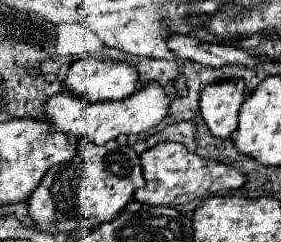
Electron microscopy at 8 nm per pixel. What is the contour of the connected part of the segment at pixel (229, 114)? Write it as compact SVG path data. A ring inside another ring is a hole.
M224 80L206 86L200 92L200 114L212 136L230 138L238 128L238 112L246 100L242 80Z

